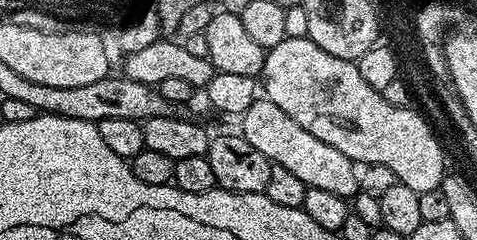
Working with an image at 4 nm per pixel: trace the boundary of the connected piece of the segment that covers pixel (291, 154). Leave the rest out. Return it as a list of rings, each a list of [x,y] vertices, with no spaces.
[[[256,98],[253,106],[245,110],[241,118],[241,134],[249,146],[254,146],[256,150],[261,150],[265,158],[277,166],[285,166],[301,182],[305,182],[308,188],[317,188],[319,190],[330,190],[338,196],[354,198],[361,191],[359,185],[359,176],[357,165],[354,160],[349,159],[341,150],[329,146],[329,142],[321,142],[305,126],[297,126],[281,106],[277,106],[273,101],[266,98]]]

